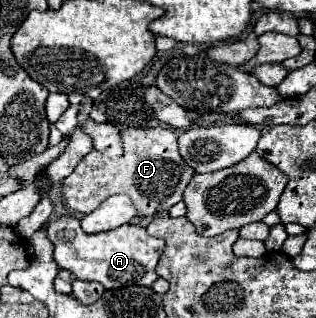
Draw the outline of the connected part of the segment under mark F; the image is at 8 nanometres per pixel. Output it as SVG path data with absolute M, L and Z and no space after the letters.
M131 127L121 131L121 135L125 149L121 159L103 159L103 155L93 149L63 181L61 195L65 205L79 213L91 213L111 195L125 193L133 199L135 207L139 207L139 217L167 213L175 203L183 201L183 191L195 175L179 153L177 135L169 127Z

